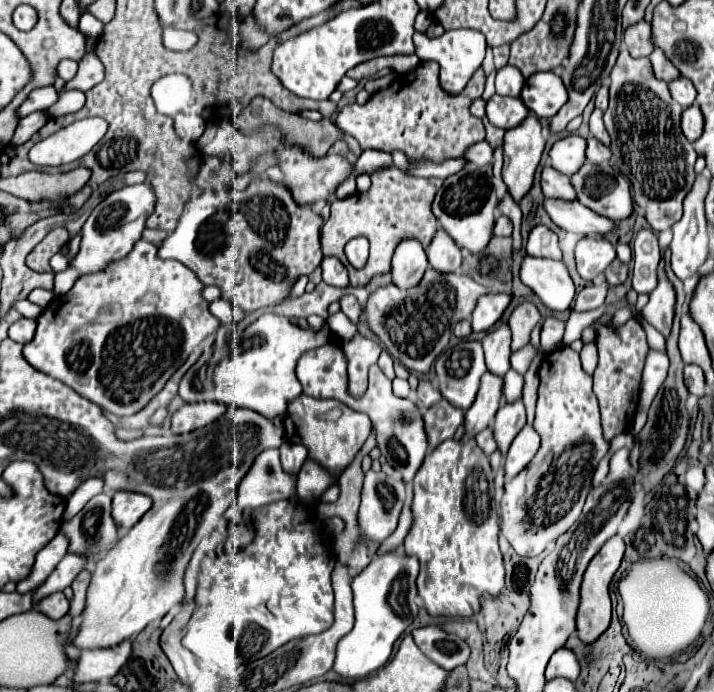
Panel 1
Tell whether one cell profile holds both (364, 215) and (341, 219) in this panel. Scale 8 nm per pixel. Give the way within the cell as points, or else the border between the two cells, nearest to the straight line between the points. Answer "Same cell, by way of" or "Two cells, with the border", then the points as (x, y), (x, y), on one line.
Same cell, by way of (354, 218)

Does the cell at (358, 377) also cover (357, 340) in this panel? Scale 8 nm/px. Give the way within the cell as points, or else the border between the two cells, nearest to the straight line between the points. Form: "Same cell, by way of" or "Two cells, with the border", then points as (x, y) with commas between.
Same cell, by way of (354, 373)

